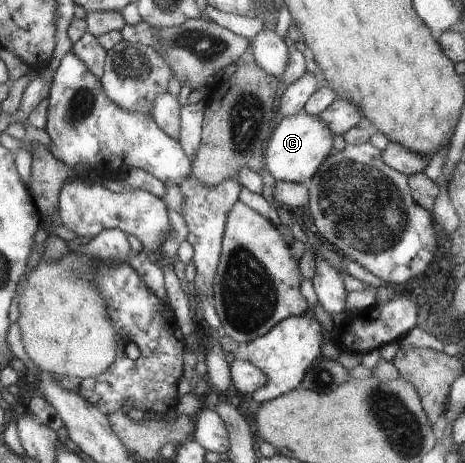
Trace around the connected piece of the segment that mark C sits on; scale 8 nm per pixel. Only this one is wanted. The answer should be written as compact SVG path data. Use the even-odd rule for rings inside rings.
M302 111L278 117L275 126L263 151L263 167L276 182L302 184L303 181L310 180L318 171L320 164L334 151L332 148L334 134L331 129L328 129L318 116L311 116Z

